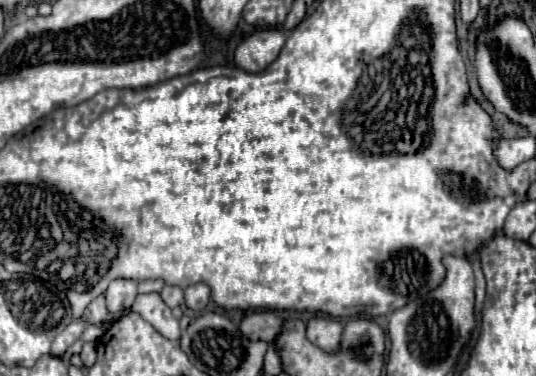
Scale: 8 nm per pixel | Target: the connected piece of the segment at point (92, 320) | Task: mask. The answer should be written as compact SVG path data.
M98 296L98 298L92 300L90 306L86 308L86 312L84 312L84 320L86 320L88 324L98 324L98 322L106 320L108 314L110 314L110 312L108 312L108 308L106 308L104 296Z

